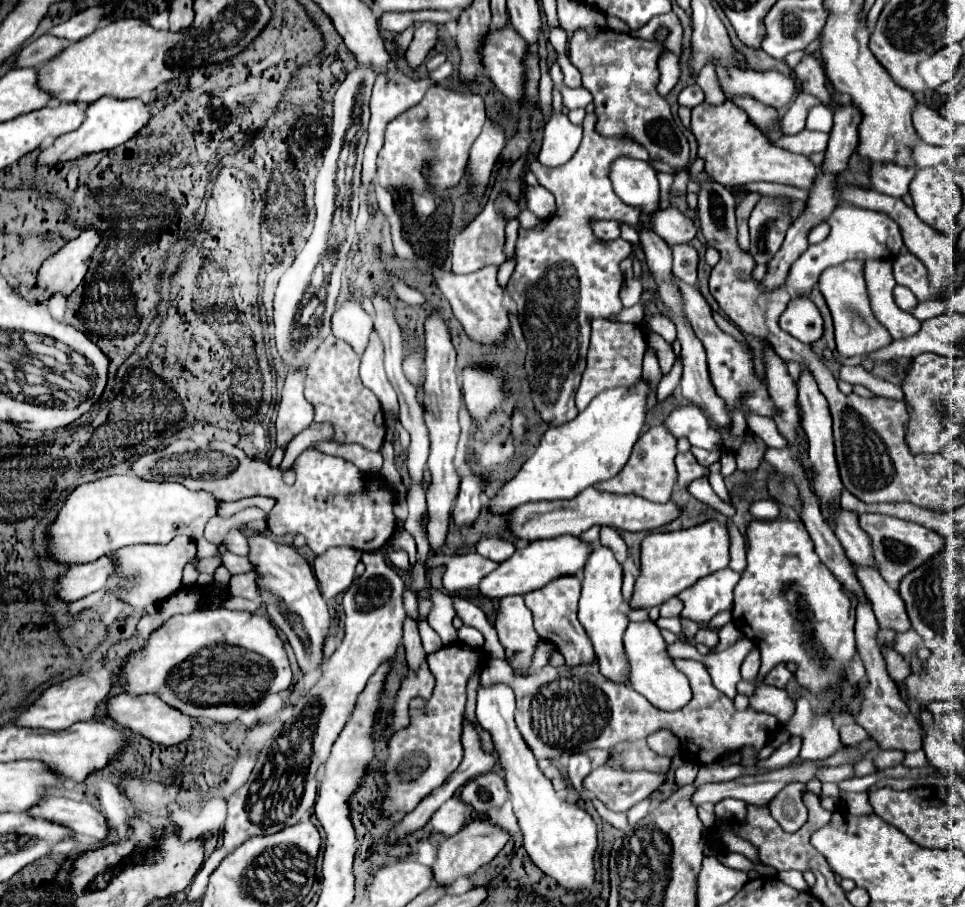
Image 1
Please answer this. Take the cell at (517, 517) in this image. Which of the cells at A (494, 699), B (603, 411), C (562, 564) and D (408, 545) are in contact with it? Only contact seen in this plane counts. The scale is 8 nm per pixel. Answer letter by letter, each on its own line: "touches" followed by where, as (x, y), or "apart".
A: apart
B: touches (551, 499)
C: touches (551, 538)
D: apart

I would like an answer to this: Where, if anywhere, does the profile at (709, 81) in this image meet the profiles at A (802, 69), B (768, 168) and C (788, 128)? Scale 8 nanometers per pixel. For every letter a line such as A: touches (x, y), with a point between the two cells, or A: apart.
A: apart
B: touches (715, 105)
C: apart

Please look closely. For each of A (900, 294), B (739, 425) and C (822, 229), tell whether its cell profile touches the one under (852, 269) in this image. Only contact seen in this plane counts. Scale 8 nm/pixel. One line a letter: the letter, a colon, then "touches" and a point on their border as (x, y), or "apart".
A: apart
B: apart
C: apart

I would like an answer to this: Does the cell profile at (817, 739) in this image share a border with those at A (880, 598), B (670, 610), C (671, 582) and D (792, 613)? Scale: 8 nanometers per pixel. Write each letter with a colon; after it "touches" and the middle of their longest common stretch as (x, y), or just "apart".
A: apart
B: apart
C: apart
D: touches (791, 714)

